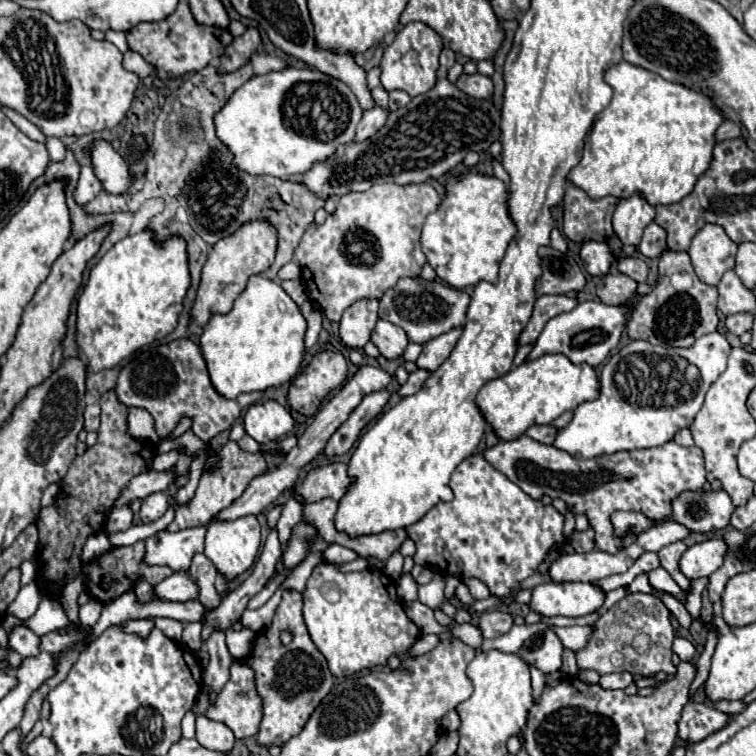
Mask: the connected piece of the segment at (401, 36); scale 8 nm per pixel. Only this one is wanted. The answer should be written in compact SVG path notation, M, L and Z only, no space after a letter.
M407 23L395 37L391 45L385 47L381 59L381 83L387 91L401 89L411 97L431 91L435 87L437 69L439 69L439 53L443 49L443 41L439 35L427 27L425 23Z

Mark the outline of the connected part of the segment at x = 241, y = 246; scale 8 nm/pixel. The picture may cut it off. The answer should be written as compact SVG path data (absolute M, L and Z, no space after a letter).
M267 219L243 223L243 227L239 227L239 231L235 231L233 235L219 239L219 243L215 243L215 247L211 249L207 263L203 265L201 271L197 301L191 311L193 323L205 325L215 313L229 313L237 295L245 289L247 279L251 275L263 273L273 263L275 251L277 251L277 231L275 227L271 227L271 223L267 223Z

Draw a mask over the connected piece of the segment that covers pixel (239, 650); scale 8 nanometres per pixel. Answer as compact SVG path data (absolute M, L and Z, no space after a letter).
M245 627L241 631L227 629L227 649L235 659L243 659L249 655L253 639L255 639L255 633L251 629L245 629Z

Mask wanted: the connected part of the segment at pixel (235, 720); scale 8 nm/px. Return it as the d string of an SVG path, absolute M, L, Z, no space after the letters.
M235 661L231 665L231 679L209 707L211 721L225 723L237 739L255 737L261 721L261 699L255 691L253 671Z

